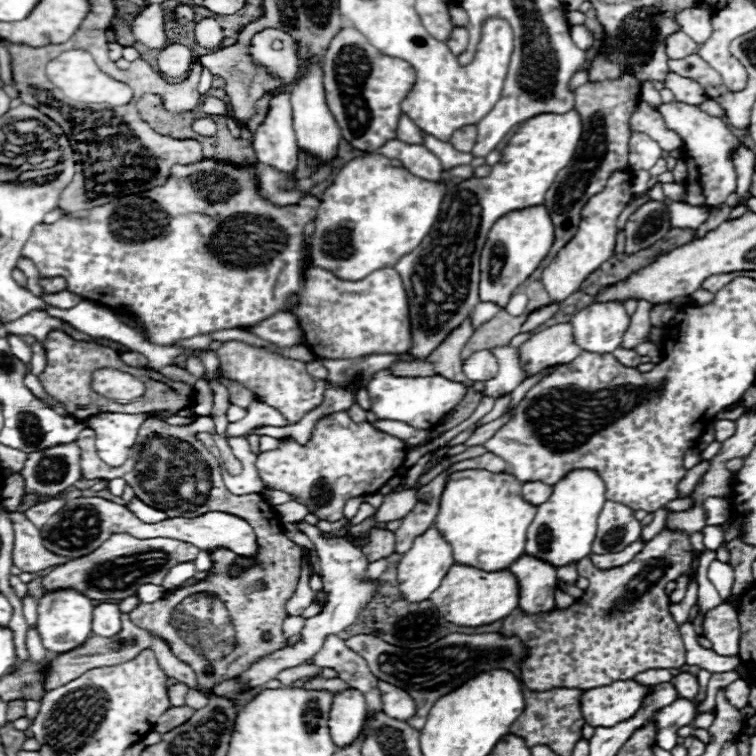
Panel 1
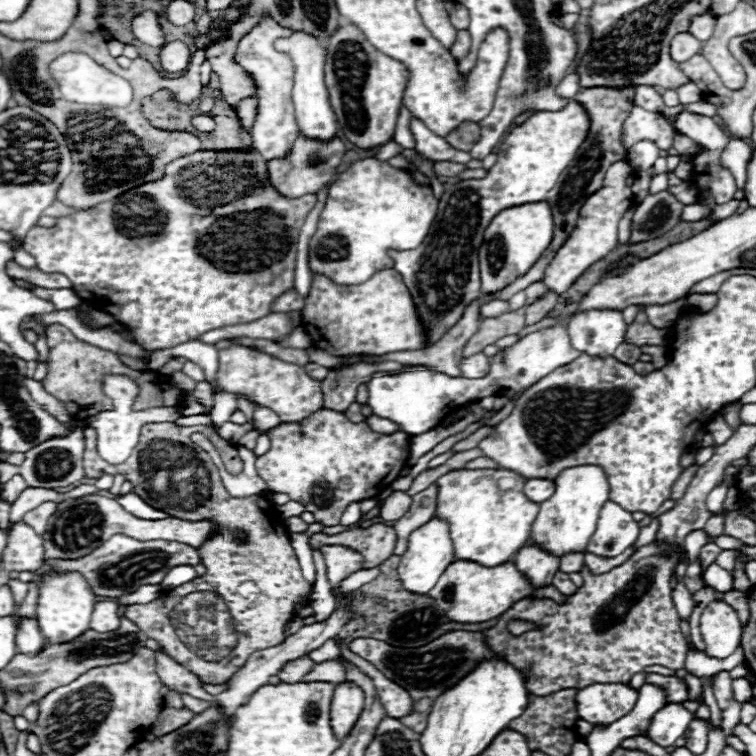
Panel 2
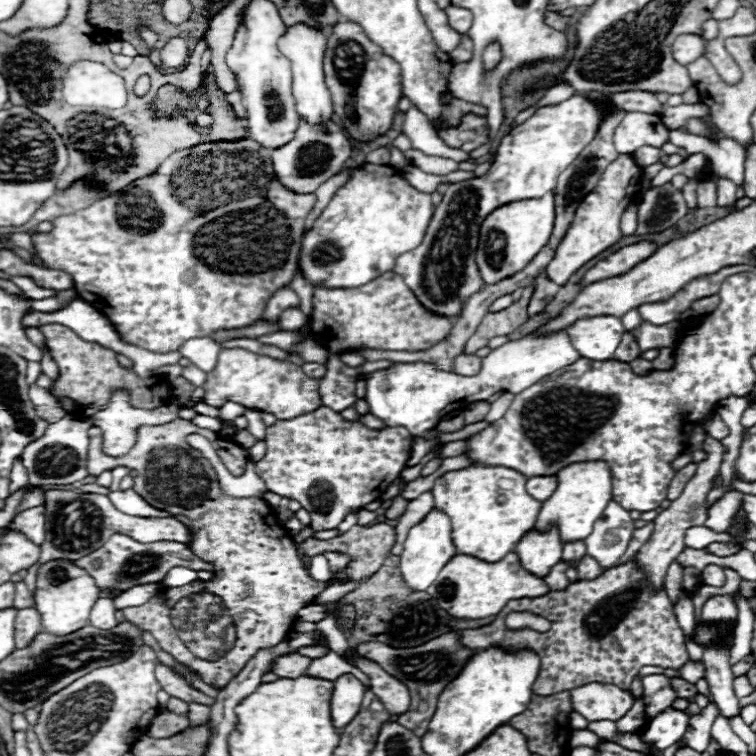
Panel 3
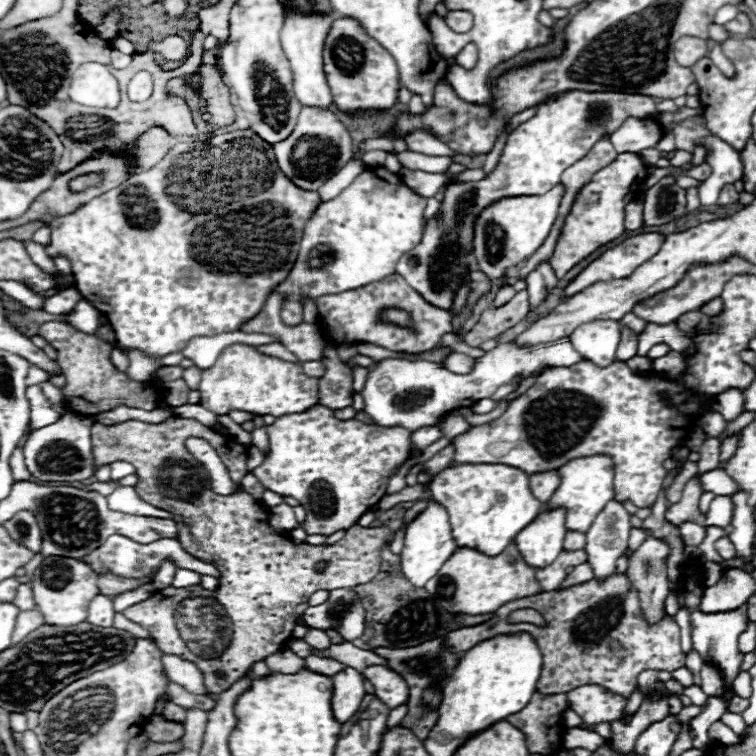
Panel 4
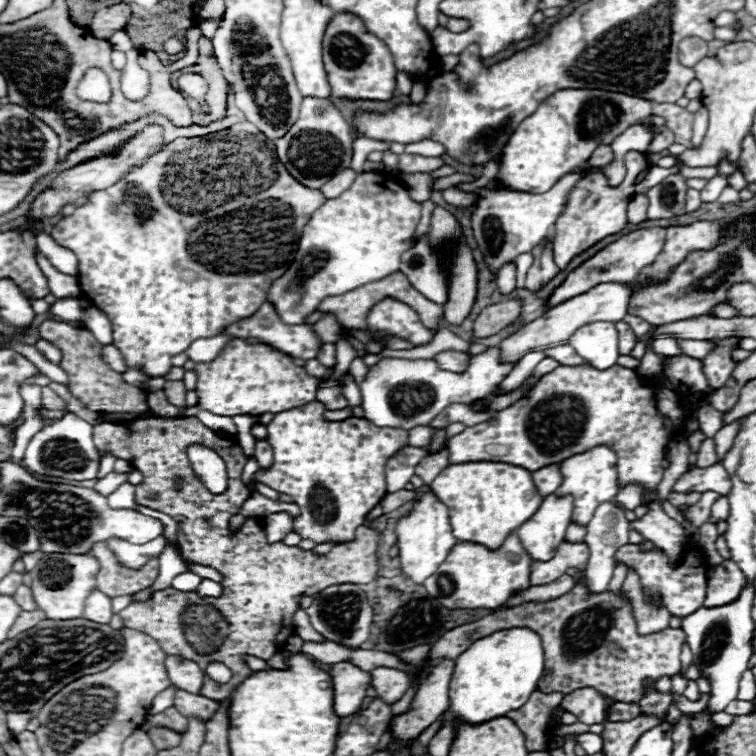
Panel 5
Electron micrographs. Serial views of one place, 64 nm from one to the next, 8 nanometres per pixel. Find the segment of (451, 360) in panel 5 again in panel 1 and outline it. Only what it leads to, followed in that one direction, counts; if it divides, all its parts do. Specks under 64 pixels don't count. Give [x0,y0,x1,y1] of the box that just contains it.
[464,350,498,382]

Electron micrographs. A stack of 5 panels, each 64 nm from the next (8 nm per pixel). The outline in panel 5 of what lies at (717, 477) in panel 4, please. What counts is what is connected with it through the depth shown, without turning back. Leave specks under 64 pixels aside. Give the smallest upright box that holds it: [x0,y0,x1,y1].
[674,464,732,496]

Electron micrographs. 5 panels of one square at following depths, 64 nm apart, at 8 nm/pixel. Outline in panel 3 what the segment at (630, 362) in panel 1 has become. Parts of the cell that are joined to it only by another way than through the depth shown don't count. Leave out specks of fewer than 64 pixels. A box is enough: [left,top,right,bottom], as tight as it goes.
[614,332,642,364]

